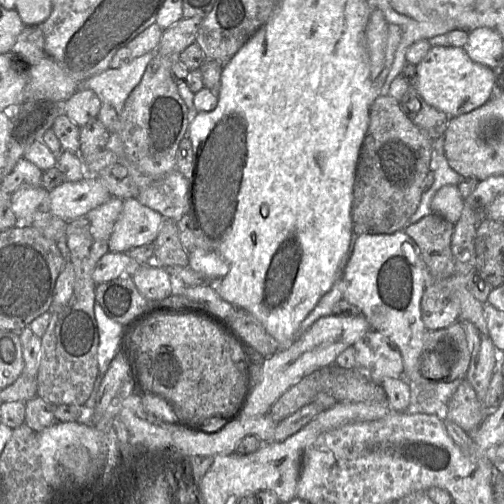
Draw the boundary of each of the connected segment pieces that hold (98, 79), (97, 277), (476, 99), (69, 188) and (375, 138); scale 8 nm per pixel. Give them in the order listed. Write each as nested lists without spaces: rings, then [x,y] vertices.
[[[146,53],[121,68],[109,68],[79,83],[83,83],[85,89],[94,91],[102,104],[112,106],[120,115],[127,98],[140,83],[147,65],[154,57],[154,53]]]
[[[109,251],[96,264],[92,278],[98,285],[120,276],[132,277],[141,266],[142,264],[139,264],[127,253]]]
[[[432,46],[417,64],[417,75],[417,92],[449,118],[469,113],[492,98],[494,70],[471,60],[463,47]]]
[[[97,176],[63,182],[50,193],[50,212],[69,222],[108,201],[112,196]]]
[[[389,94],[375,98],[369,118],[353,190],[353,232],[392,234],[404,230],[419,207],[423,182],[430,171],[432,139],[405,114],[400,101]]]

